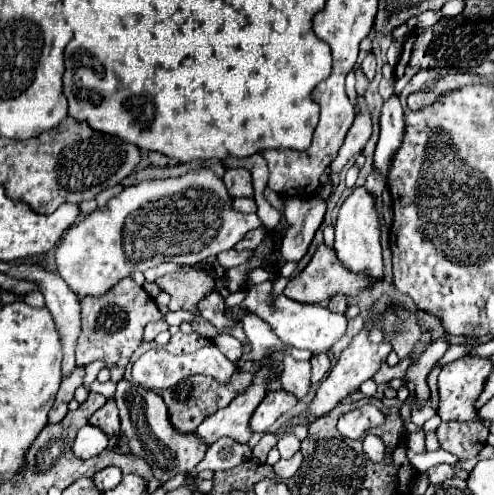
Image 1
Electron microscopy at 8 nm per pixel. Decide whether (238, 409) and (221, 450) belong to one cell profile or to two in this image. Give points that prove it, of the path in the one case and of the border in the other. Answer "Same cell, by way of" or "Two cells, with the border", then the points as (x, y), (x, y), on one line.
Two cells, with the border (208, 447), (211, 447), (217, 440), (224, 437), (233, 439), (239, 444), (247, 443)

